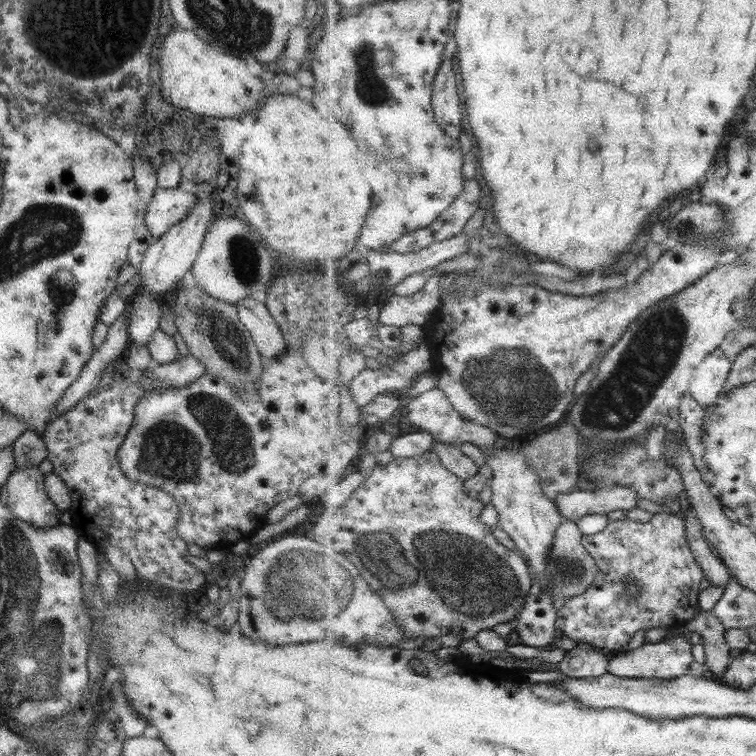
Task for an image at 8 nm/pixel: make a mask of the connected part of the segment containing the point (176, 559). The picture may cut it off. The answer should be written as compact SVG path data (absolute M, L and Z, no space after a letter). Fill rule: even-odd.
M192 354L178 357L168 364L154 365L148 368L138 382L113 382L96 394L90 394L80 401L72 410L55 418L41 434L48 450L47 460L53 464L51 474L58 475L69 486L73 503L68 512L73 518L73 526L80 536L90 539L96 546L105 548L114 545L121 548L124 554L134 563L139 578L153 582L159 590L186 595L202 587L206 577L204 572L194 567L185 559L185 555L194 553L177 533L175 524L179 518L179 506L171 494L165 490L148 486L141 482L131 481L122 472L118 450L122 446L130 427L134 424L134 409L138 399L148 390L156 388L186 388L196 378L204 376L206 367Z

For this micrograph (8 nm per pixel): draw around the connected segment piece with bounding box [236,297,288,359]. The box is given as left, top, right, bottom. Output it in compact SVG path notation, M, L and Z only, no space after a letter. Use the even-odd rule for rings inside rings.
M246 297L238 302L236 308L241 324L249 330L252 342L263 358L271 359L288 352L284 337L266 304L257 298Z

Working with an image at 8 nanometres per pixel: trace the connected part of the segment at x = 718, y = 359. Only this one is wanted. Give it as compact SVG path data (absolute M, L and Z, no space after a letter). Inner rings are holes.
M722 349L710 354L694 373L690 394L709 408L725 393L734 363Z

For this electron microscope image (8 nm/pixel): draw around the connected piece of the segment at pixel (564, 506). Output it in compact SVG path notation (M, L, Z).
M630 486L572 491L560 495L556 503L561 513L570 521L582 520L593 514L608 514L613 510L632 510L638 506L641 496Z

